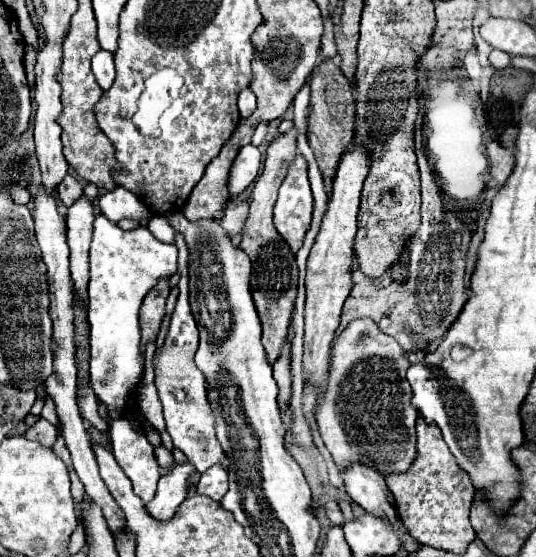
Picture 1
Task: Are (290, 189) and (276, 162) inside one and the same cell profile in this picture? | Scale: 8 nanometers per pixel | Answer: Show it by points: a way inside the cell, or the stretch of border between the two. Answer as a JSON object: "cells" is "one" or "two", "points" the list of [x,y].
{"cells":"two","points":[[289,244],[281,237],[281,234],[278,234],[275,227],[274,206],[278,199],[279,187],[285,178],[289,163],[297,153]]}

